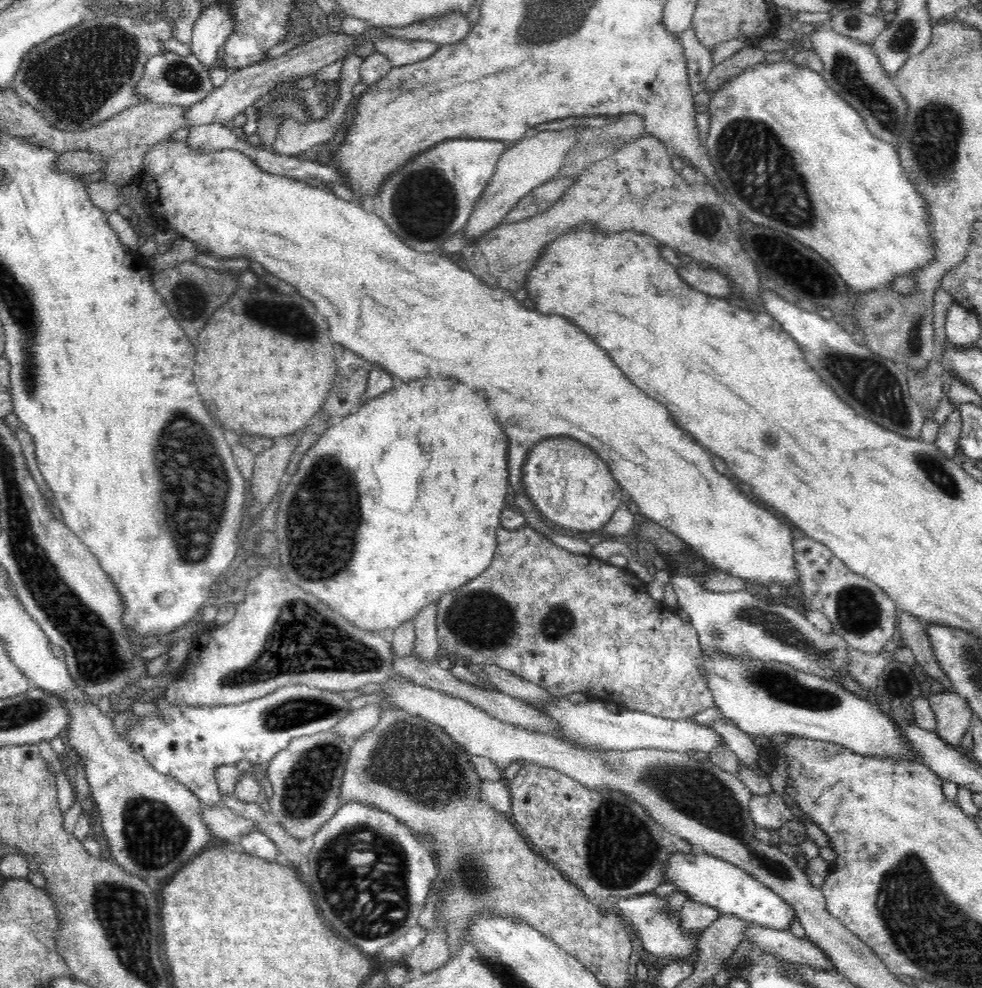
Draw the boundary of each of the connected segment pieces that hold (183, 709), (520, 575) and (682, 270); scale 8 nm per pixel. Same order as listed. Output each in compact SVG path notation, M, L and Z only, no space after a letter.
M290 684L288 686L284 686L281 689L275 690L272 694L268 694L266 696L262 696L262 698L250 700L250 702L242 702L242 704L230 704L228 706L188 706L187 704L170 704L165 697L160 698L160 701L154 699L157 702L157 707L150 707L148 704L148 711L150 713L160 712L163 717L156 717L155 715L150 715L146 717L140 716L132 726L130 726L130 730L128 730L128 741L131 744L131 747L135 750L135 752L139 752L150 764L152 767L156 769L156 771L160 773L164 773L165 775L172 776L174 779L180 781L180 783L184 784L185 787L192 790L194 795L202 801L202 804L205 806L212 806L214 808L218 808L222 806L223 802L221 801L221 792L219 789L219 784L217 783L215 772L218 767L222 765L232 765L233 767L240 760L248 760L248 762L253 763L254 765L264 764L264 762L270 762L272 757L284 748L288 748L291 740L300 738L302 736L310 736L313 734L318 734L319 732L324 732L328 730L332 730L346 714L350 714L350 701L340 693L320 690L316 687L309 687L306 685L296 685Z
M501 524L497 528L497 547L492 564L480 576L470 580L468 584L444 594L437 601L437 640L442 653L452 659L461 659L472 664L489 664L509 670L512 674L536 683L555 696L567 696L573 692L581 692L605 703L614 702L621 709L644 711L648 714L668 717L669 719L689 719L706 708L716 706L714 693L708 687L706 671L702 667L702 653L698 633L691 622L684 622L675 610L668 608L663 602L650 597L647 584L638 579L630 569L611 565L609 562L590 555L579 555L560 547L546 535L536 532L529 526L517 529L506 529Z
M693 261L677 268L678 274L692 287L706 294L726 298L732 295L732 282L718 270L706 270Z

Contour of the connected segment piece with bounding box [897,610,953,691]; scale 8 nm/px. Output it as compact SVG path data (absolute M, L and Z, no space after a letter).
M897 610L897 625L897 637L902 646L909 648L914 653L917 664L940 683L944 691L952 691L952 683L934 656L928 632L925 627L921 626L920 620L909 612Z

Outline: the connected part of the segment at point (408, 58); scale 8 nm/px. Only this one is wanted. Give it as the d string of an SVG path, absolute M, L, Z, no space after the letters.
M380 36L372 44L378 53L382 53L390 59L390 63L394 67L406 66L406 64L426 60L441 46L437 42L428 40L408 41L400 40L393 36Z

